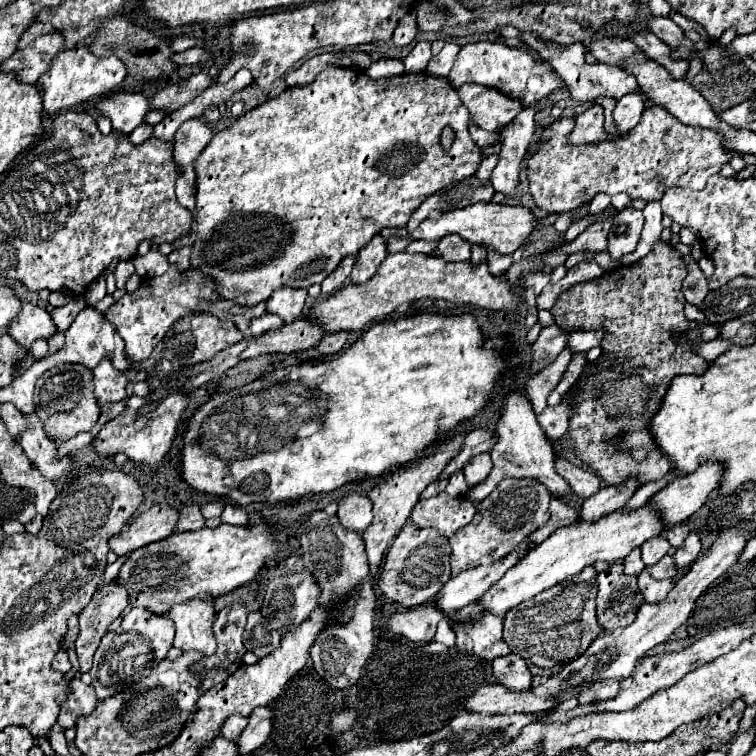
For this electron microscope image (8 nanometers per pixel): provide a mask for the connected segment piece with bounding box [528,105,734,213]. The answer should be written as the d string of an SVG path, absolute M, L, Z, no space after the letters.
M660 105L648 107L640 123L618 141L598 141L574 147L566 143L572 127L572 117L562 117L546 127L538 153L528 161L530 193L536 205L548 213L570 211L580 203L590 201L598 191L608 195L628 193L632 199L658 201L670 185L704 189L708 177L718 173L734 155L722 147L718 133L684 125Z

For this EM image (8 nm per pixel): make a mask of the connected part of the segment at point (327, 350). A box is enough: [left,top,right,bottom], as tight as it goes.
[316,331,348,355]

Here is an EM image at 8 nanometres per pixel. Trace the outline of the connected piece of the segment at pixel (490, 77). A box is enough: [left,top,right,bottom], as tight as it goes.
[448,41,566,105]

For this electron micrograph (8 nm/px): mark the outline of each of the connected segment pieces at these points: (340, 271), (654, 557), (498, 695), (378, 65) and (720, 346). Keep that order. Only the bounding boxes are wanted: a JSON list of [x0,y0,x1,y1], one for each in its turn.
[[322,257,354,295],[642,537,670,565],[464,685,556,715],[366,59,404,79],[696,339,730,361]]

